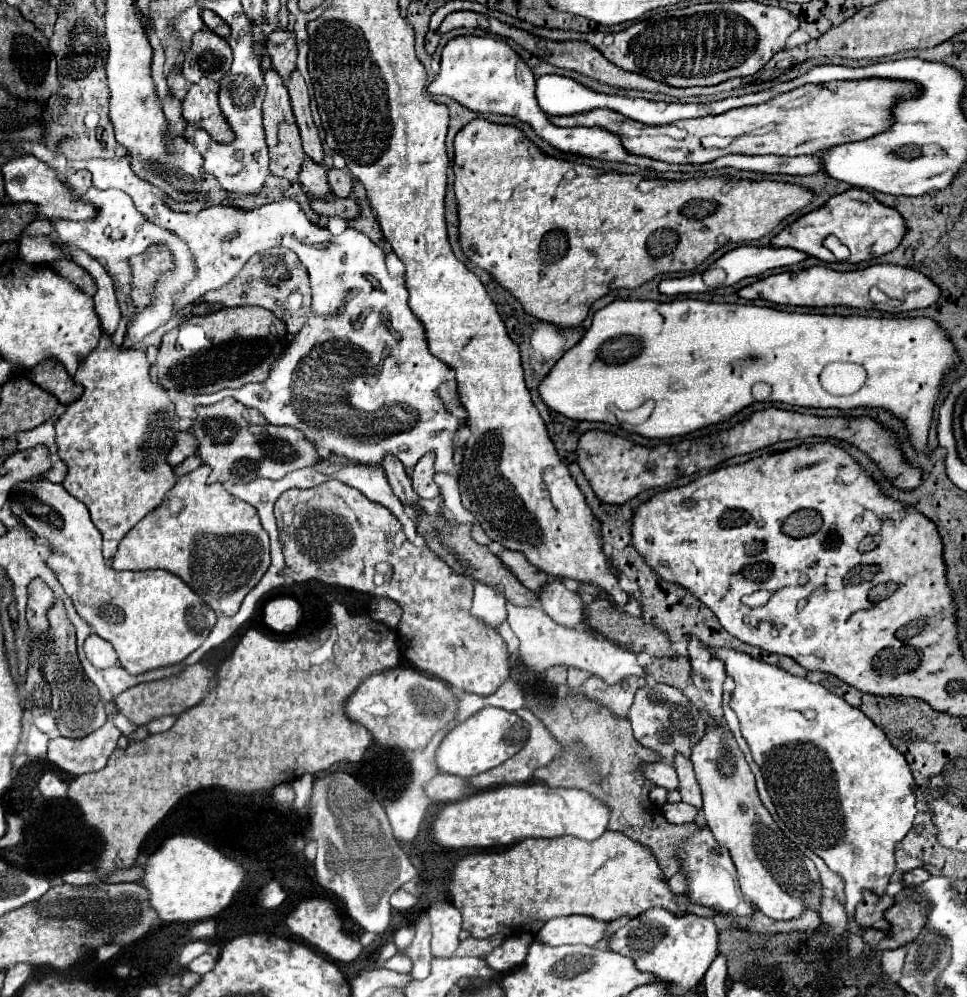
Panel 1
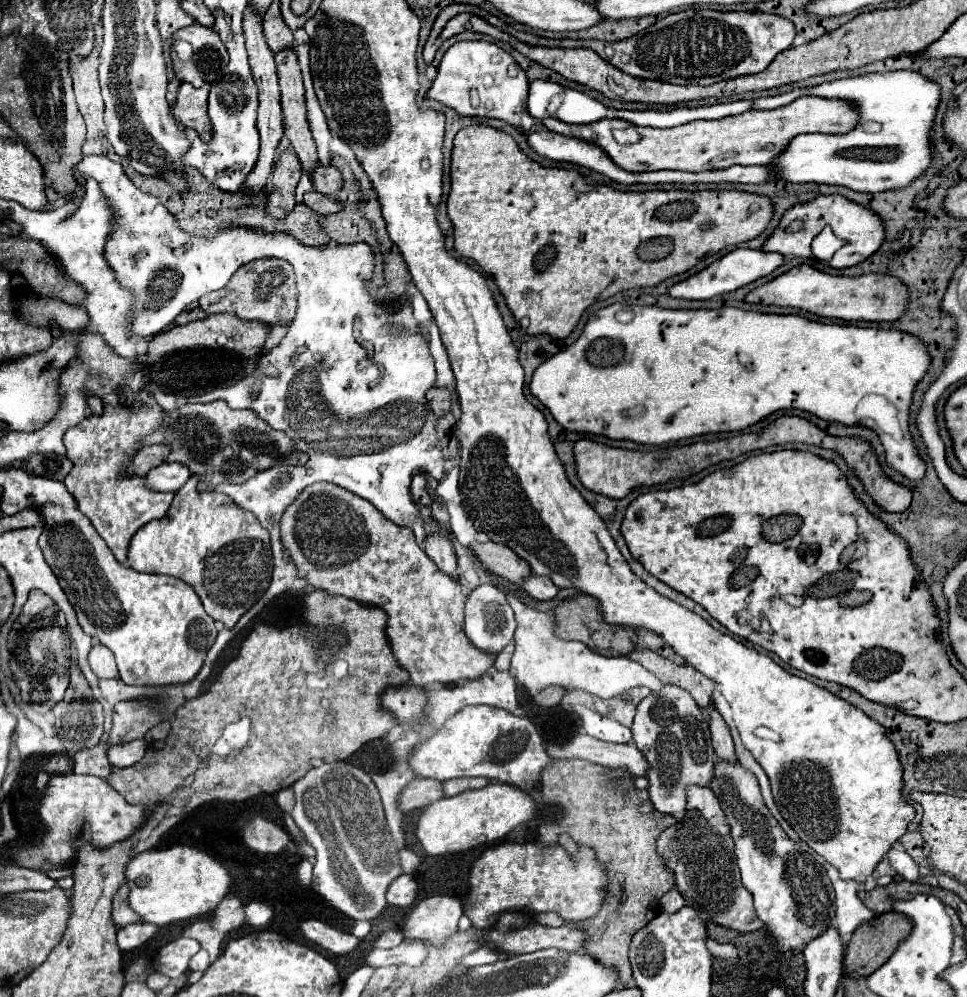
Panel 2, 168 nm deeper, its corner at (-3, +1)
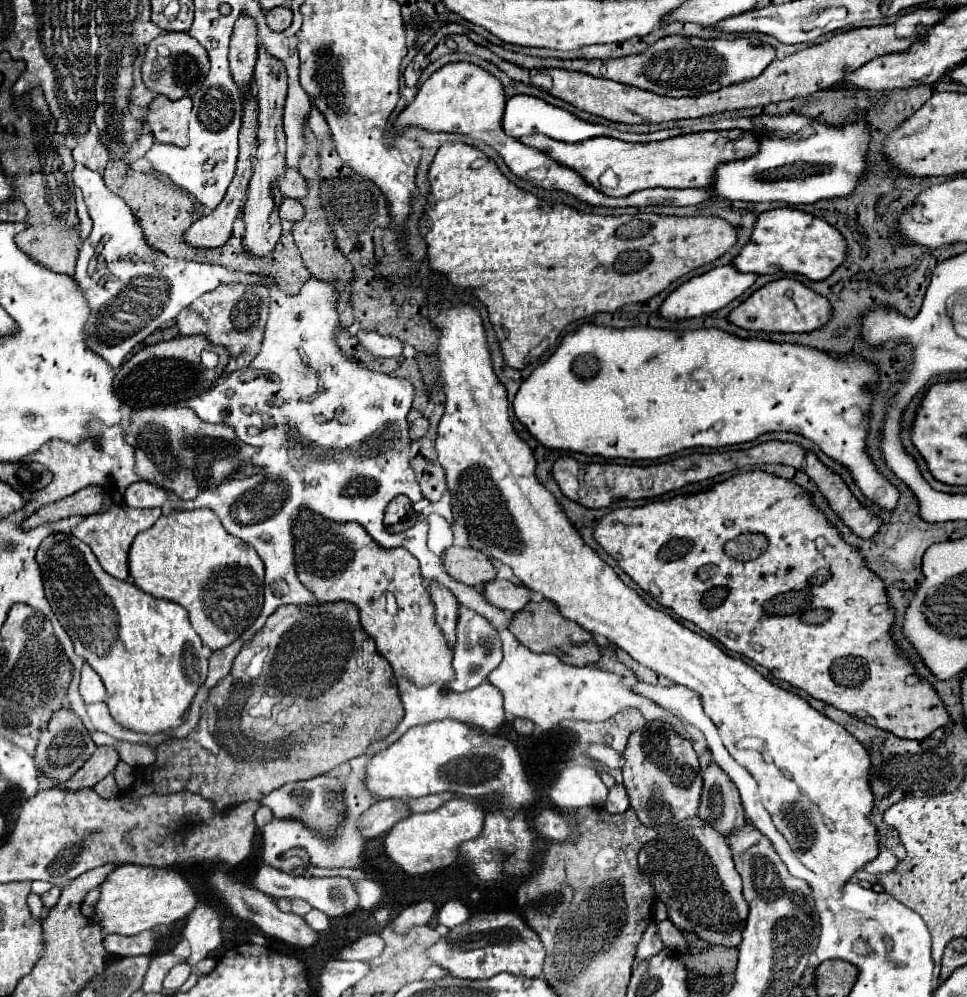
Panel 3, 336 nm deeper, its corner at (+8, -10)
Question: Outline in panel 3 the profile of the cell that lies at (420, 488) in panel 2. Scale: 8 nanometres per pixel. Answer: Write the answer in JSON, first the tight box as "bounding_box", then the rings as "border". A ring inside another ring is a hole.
{"bounding_box":[385,496,417,532],"border":[[[397,496],[385,510],[385,526],[391,532],[403,532],[417,522],[417,514],[407,496]]]}

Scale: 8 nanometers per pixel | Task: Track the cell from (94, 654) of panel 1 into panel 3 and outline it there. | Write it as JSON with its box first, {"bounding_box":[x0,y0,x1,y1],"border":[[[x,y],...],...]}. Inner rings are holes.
{"bounding_box":[79,662,107,704],"border":[[[87,662],[81,668],[81,686],[79,686],[79,692],[81,692],[83,700],[85,700],[85,704],[101,702],[101,700],[107,698],[103,680],[99,678],[99,674]]]}

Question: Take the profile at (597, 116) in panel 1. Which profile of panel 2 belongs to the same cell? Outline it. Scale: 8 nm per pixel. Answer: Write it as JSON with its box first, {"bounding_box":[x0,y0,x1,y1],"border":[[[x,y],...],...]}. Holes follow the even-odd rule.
{"bounding_box":[542,97,858,173],"border":[[[802,97],[794,103],[772,109],[772,111],[746,111],[742,115],[724,117],[718,121],[692,121],[672,129],[652,129],[636,127],[640,141],[630,145],[618,145],[612,131],[620,129],[618,119],[602,119],[598,123],[570,127],[568,123],[558,123],[558,119],[544,119],[542,125],[554,133],[576,137],[586,143],[600,147],[618,167],[630,173],[678,169],[678,171],[708,171],[708,169],[728,169],[732,165],[768,165],[778,157],[790,139],[800,133],[846,133],[858,123],[858,113],[848,101],[832,101],[822,97]]]}

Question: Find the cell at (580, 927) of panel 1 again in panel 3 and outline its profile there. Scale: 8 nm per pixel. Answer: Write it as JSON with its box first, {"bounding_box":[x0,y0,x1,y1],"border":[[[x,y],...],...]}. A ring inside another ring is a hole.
{"bounding_box":[427,912,545,978],"border":[[[489,912],[475,914],[465,924],[453,928],[441,942],[427,950],[429,958],[443,966],[455,978],[491,978],[499,972],[523,974],[529,978],[537,978],[543,972],[545,948],[539,936],[523,924],[519,914],[513,912]]]}

